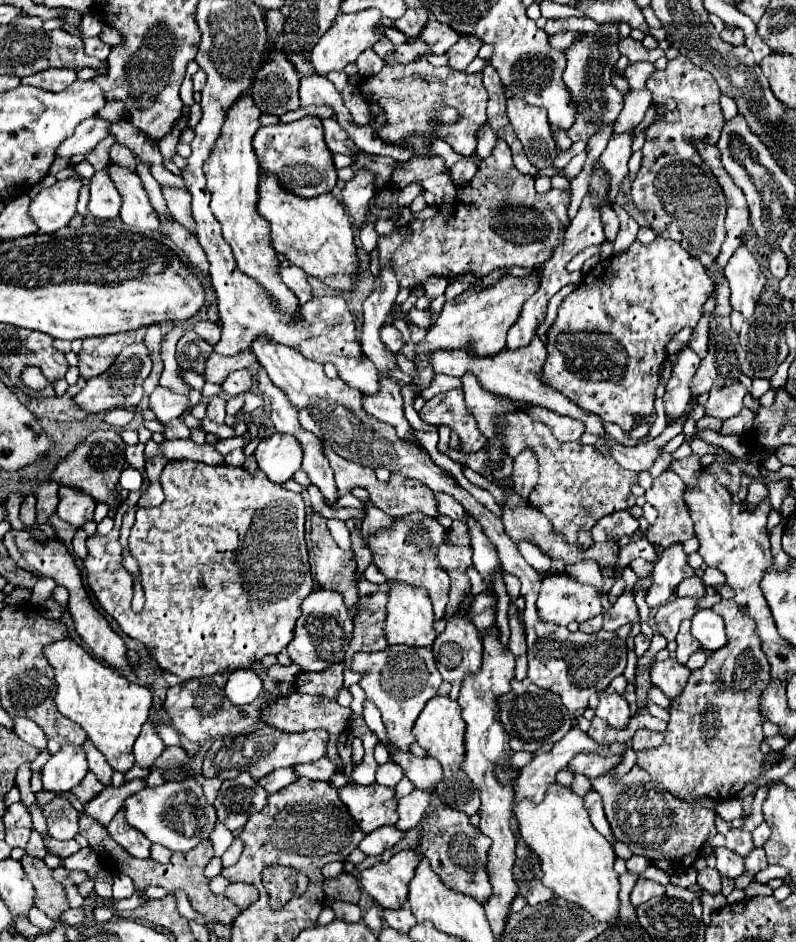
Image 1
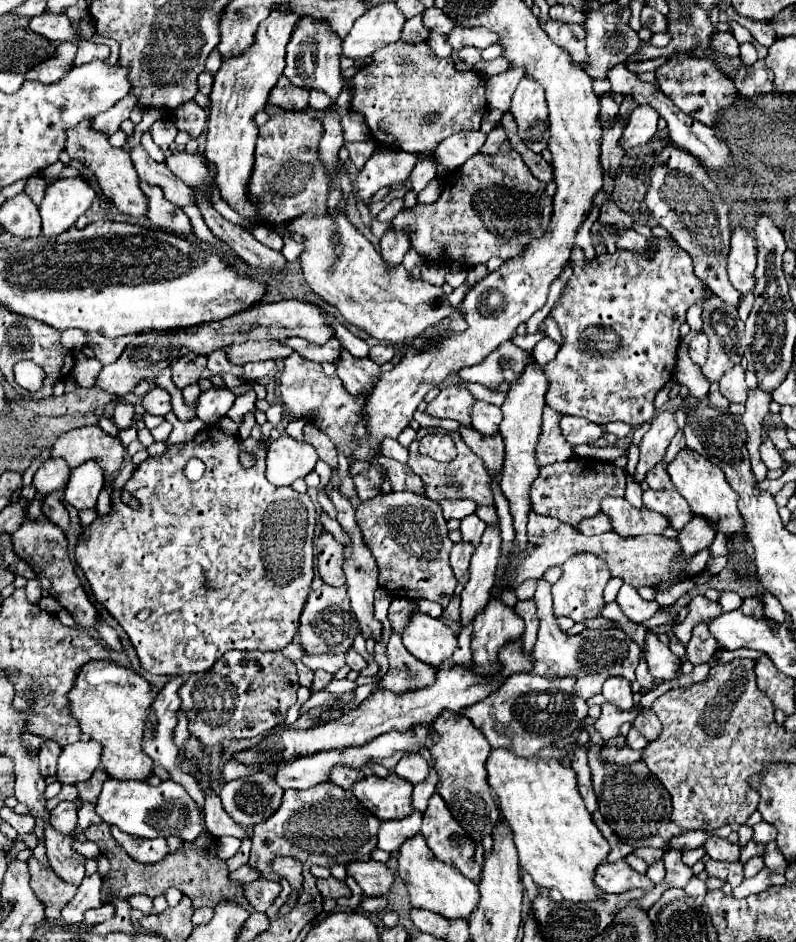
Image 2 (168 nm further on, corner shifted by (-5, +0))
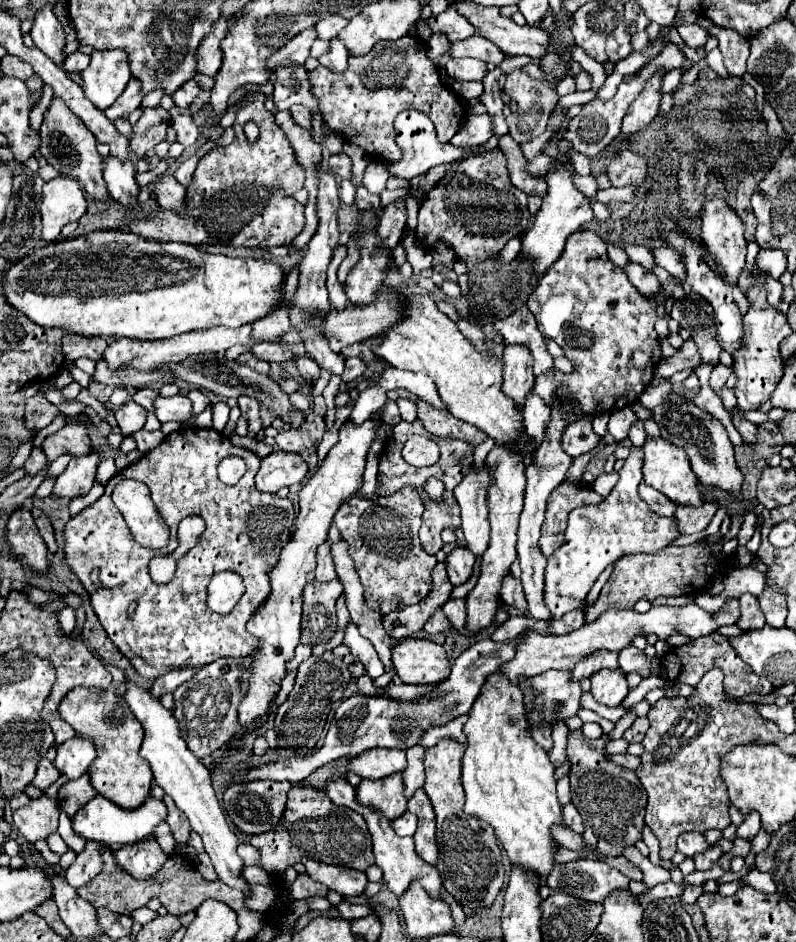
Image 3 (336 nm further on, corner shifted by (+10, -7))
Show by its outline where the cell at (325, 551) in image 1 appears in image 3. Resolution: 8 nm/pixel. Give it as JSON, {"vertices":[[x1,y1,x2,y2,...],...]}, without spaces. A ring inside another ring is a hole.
{"vertices":[[321,544,317,548,317,568,315,568,315,580,317,582,329,582,337,578,335,574,335,564,333,564,333,558,331,558,331,552,329,552,329,544]]}

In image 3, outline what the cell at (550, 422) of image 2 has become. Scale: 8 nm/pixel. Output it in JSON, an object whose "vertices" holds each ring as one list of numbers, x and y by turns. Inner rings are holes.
{"vertices":[[529,390,529,396,525,400,523,416,525,416,525,430,537,444,541,444,545,436,545,428,549,424,549,406,533,390]]}

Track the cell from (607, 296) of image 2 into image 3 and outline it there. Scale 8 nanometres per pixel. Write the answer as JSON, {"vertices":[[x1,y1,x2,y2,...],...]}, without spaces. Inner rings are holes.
{"vertices":[[595,232,571,234,559,260,545,272,545,276,533,288,527,306,537,318,541,334,549,336,565,350,565,356,573,362,575,372,567,376,563,372,551,370,549,376,541,376,535,380,535,392,547,402,547,406,551,406,555,388,559,388,561,384,569,386,573,394,575,410,579,410,579,414,571,416,569,422,575,422,581,418,593,418,597,414,611,414,623,408,623,404,631,406,649,386,655,366,661,362,661,346,653,330,653,324,657,320,655,310,663,300,665,296,661,296,659,300,641,296,637,288,633,288,625,272,609,260,607,244]]}

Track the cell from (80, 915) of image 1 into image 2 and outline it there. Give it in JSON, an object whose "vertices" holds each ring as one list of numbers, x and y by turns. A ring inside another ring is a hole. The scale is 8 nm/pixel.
{"vertices":[[106,903,100,909,88,909,84,913,84,923,86,925,98,925,102,921,108,921,112,915,114,915,114,907,110,903]]}

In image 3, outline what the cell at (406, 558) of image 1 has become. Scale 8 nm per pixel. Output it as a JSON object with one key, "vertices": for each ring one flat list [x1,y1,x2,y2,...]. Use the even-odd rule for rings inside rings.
{"vertices":[[411,486,373,500,351,496,337,510,333,522,349,544,349,554,365,588,365,604,375,612,389,614,409,604,417,604,429,594,431,570,437,560,425,554,419,544,417,532,421,528,421,514,423,500]]}

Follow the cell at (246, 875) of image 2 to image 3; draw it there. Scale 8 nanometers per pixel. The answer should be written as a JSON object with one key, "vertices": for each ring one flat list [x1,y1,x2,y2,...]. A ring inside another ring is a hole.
{"vertices":[[259,866,245,868,243,870,243,878,249,880,249,884,269,884,269,874]]}

